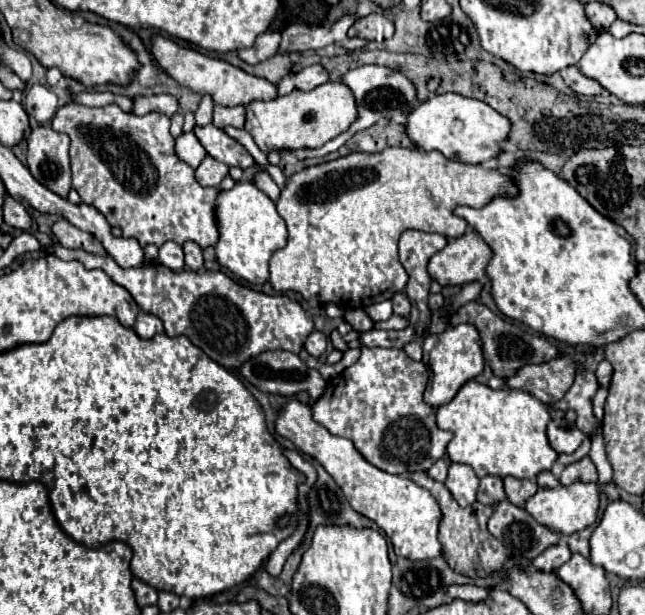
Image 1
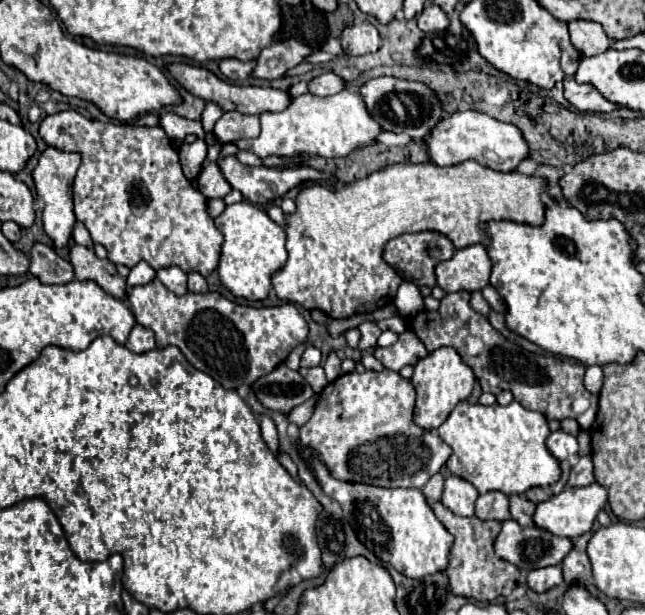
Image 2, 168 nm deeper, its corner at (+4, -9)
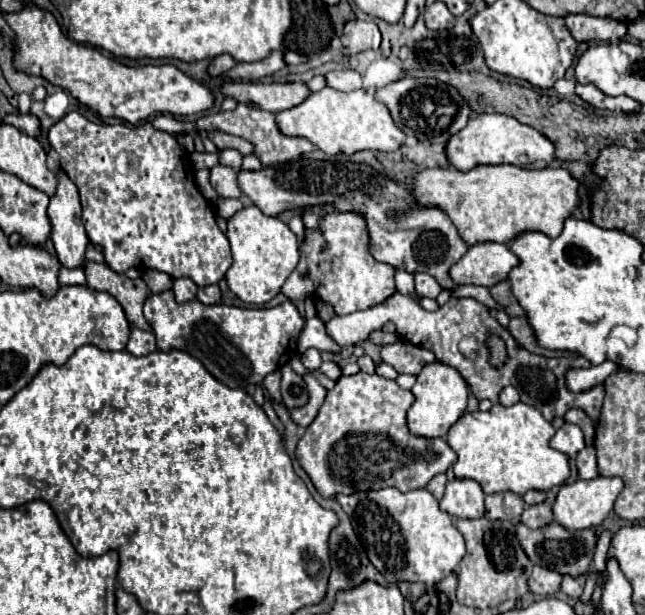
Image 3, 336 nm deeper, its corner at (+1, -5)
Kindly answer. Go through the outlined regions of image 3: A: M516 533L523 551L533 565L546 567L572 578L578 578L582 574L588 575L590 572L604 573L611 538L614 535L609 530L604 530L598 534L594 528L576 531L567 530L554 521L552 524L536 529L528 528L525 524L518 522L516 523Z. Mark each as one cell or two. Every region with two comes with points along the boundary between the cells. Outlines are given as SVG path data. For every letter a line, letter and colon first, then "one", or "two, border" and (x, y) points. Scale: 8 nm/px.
A: two, border (599, 534), (594, 545), (591, 562), (592, 571)

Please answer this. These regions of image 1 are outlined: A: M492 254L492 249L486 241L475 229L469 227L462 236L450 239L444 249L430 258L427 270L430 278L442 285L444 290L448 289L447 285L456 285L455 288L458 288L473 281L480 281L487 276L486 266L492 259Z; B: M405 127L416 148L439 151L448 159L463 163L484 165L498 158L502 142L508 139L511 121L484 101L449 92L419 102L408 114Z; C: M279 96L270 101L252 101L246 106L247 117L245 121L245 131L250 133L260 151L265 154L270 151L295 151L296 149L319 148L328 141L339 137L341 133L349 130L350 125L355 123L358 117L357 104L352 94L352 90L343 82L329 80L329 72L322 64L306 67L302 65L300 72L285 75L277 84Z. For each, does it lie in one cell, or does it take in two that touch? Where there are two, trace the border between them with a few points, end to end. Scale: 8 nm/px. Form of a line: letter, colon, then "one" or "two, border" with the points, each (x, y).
A: one
B: one
C: two, border (328, 79), (326, 82), (318, 84), (309, 90), (293, 88), (286, 94), (279, 96)

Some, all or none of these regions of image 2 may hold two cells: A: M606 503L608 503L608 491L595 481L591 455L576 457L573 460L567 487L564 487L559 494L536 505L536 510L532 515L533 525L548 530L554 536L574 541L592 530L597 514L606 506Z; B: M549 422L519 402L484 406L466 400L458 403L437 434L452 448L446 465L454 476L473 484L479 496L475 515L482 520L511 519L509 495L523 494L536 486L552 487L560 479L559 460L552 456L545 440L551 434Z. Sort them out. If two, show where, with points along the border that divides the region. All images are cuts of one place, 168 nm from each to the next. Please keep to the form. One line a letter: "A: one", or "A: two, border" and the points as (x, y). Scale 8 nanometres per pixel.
A: two, border (595, 481), (588, 485), (567, 487)
B: two, border (479, 494), (486, 491), (499, 490), (508, 495)

